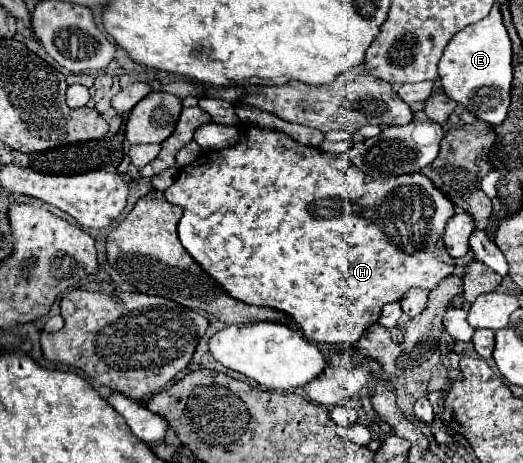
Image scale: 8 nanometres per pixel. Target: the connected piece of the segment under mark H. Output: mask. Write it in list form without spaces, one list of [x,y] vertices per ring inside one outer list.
[[[236,125],[242,131],[242,141],[226,147],[222,151],[206,151],[200,153],[198,159],[184,169],[180,169],[176,181],[164,191],[166,201],[172,205],[180,205],[184,209],[184,217],[178,223],[178,237],[184,245],[184,249],[194,257],[198,265],[202,265],[204,271],[208,271],[234,299],[240,299],[248,305],[262,305],[262,307],[274,307],[284,313],[288,313],[294,323],[300,327],[302,335],[314,343],[326,343],[326,345],[340,345],[340,343],[356,343],[362,333],[378,323],[382,307],[392,301],[400,301],[404,293],[412,287],[418,289],[434,289],[444,277],[452,275],[456,261],[448,255],[444,245],[444,227],[448,219],[454,215],[454,203],[446,199],[430,179],[426,179],[422,173],[410,173],[400,177],[388,177],[388,179],[374,179],[368,181],[368,177],[350,163],[350,157],[346,153],[334,155],[320,151],[316,147],[306,147],[300,143],[294,143],[288,135],[282,135],[282,131],[270,131],[266,127],[250,127],[250,125]]]

